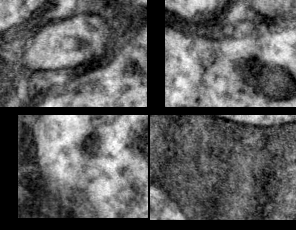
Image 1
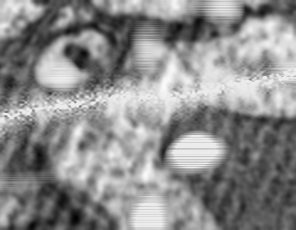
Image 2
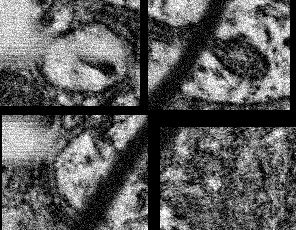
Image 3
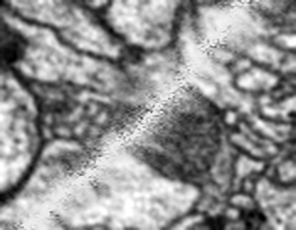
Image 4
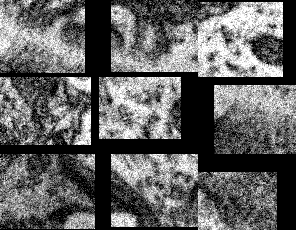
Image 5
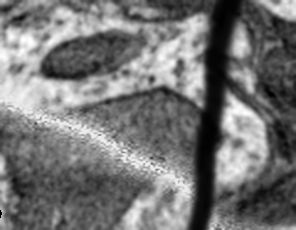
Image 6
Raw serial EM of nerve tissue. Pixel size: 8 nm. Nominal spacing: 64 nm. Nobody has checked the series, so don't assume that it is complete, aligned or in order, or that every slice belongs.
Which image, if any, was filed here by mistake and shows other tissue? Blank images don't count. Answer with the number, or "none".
4

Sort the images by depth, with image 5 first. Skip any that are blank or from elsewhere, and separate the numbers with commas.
5, 2, 3, 1, 6

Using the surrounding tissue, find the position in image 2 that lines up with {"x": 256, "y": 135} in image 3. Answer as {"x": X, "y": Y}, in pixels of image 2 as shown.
{"x": 277, "y": 140}

